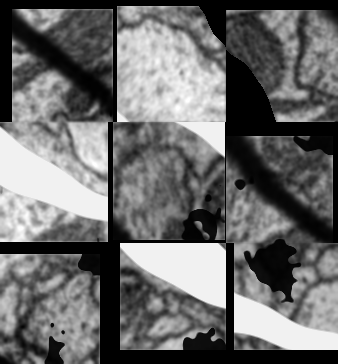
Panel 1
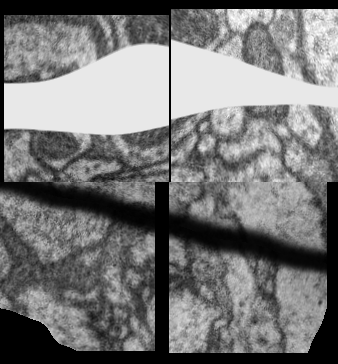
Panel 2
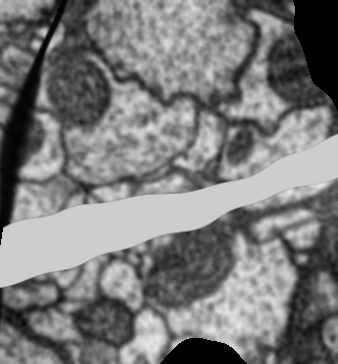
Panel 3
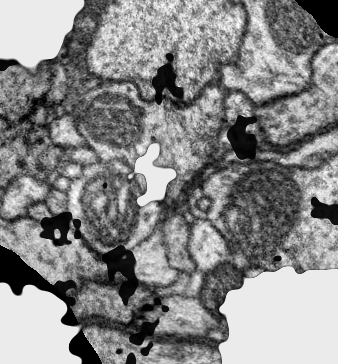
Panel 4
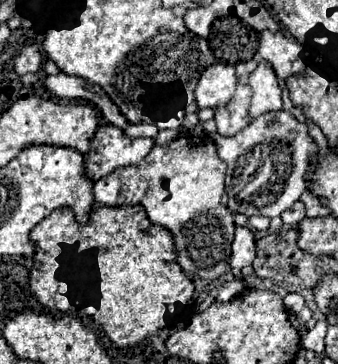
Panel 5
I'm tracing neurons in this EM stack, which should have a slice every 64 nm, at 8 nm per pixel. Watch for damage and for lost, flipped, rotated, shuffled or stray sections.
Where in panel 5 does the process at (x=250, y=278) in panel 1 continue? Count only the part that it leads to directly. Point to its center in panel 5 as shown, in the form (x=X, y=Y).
(x=215, y=89)

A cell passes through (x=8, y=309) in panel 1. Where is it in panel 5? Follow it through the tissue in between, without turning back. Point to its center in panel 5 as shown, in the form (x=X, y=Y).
(x=244, y=251)

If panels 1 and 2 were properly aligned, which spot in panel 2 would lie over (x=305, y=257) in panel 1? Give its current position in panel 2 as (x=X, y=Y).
(x=280, y=122)

